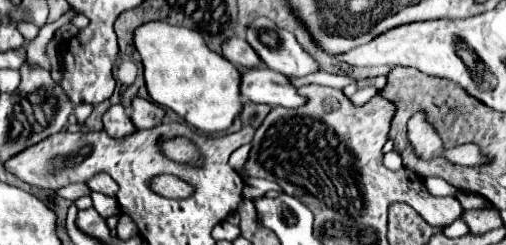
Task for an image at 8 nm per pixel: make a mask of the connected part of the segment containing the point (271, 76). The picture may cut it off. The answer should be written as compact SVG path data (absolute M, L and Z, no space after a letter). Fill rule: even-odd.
M251 68L243 72L239 88L242 109L249 101L266 104L271 110L277 106L297 108L305 102L305 98L297 94L297 88L285 82L279 72L269 68Z

